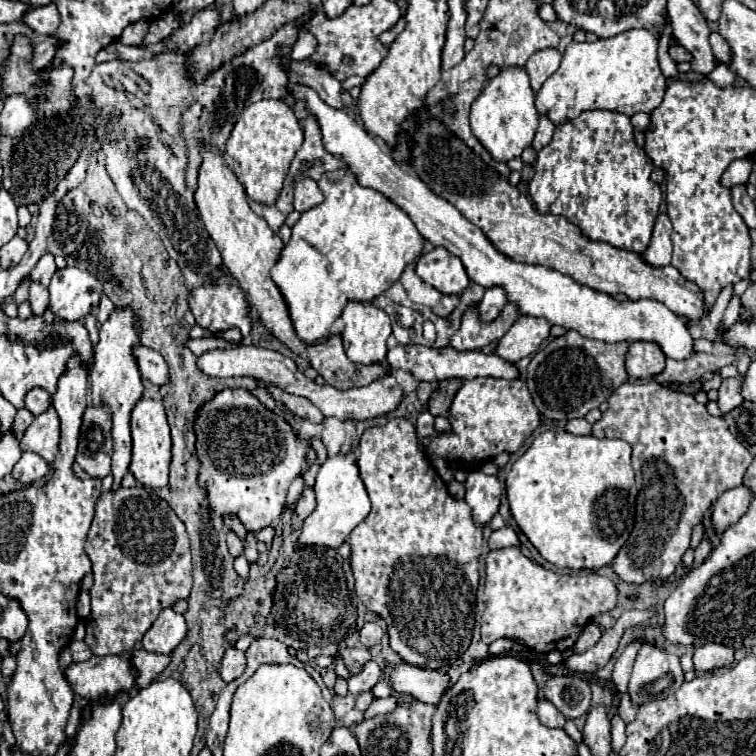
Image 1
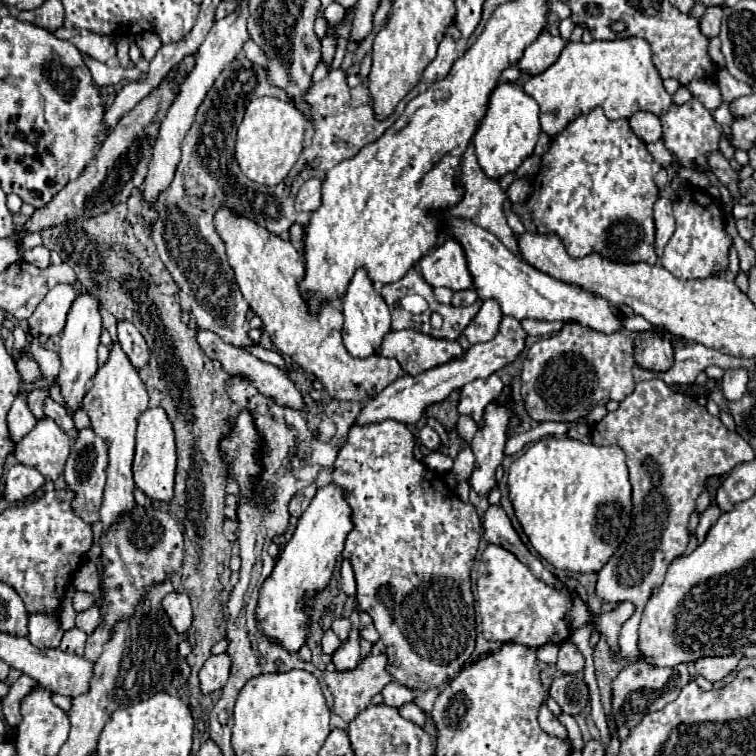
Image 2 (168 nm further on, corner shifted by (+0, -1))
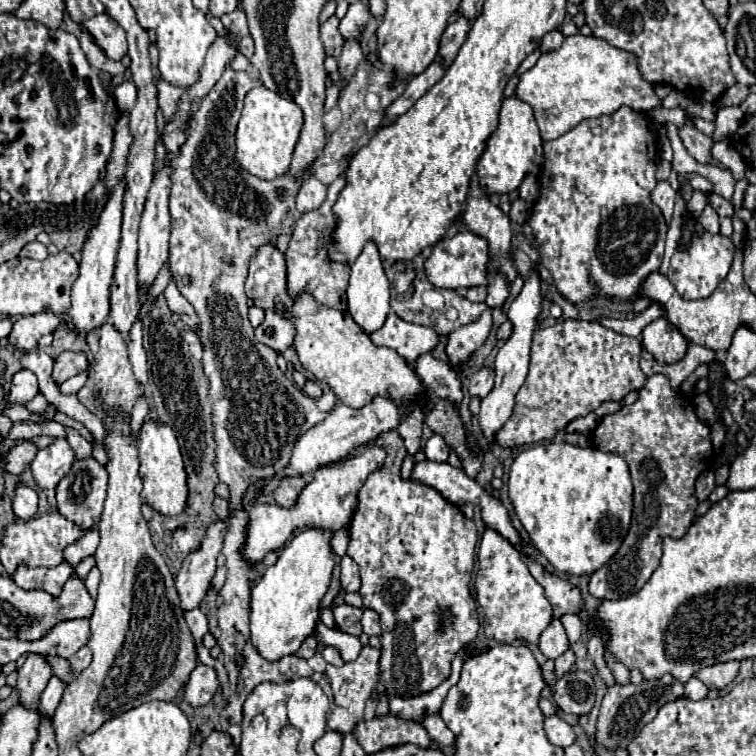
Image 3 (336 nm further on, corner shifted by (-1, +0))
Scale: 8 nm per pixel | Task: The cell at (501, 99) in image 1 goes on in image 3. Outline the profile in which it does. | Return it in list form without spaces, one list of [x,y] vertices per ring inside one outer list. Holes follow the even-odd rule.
[[[507,97],[503,99],[501,113],[499,113],[499,125],[491,133],[491,137],[485,143],[485,151],[477,163],[477,175],[479,185],[485,193],[509,193],[517,189],[527,173],[537,169],[543,159],[543,139],[539,135],[539,129],[535,125],[533,109],[519,97]]]

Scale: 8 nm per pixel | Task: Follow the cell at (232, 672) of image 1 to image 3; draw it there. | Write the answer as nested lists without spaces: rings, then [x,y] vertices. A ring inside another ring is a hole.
[[[199,663],[185,687],[185,701],[191,703],[193,707],[201,707],[205,703],[209,703],[215,695],[215,691],[219,689],[219,679],[217,679],[217,671],[213,667],[207,667],[203,663]]]

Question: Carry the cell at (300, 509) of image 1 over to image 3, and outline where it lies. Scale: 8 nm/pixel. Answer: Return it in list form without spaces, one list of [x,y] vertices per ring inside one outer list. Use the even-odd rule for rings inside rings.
[[[285,477],[285,481],[281,481],[281,485],[275,493],[277,505],[291,509],[295,505],[295,501],[299,499],[299,493],[303,491],[305,485],[307,485],[307,481],[303,477]]]

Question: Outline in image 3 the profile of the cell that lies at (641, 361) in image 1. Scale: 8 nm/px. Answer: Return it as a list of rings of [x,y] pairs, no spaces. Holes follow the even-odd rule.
[[[665,317],[649,323],[643,329],[643,347],[653,355],[657,363],[677,363],[687,351],[687,339]]]

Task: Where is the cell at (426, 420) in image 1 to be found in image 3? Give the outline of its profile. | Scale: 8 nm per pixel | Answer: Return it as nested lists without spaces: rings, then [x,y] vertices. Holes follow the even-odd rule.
[[[433,433],[433,435],[427,439],[423,451],[425,451],[425,455],[427,455],[429,461],[447,461],[447,455],[449,455],[449,447],[445,445],[443,437],[437,435],[437,433]]]

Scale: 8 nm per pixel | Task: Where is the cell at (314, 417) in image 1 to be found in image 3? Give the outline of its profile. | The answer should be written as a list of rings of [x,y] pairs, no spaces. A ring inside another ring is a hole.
[[[169,283],[169,285],[167,285],[165,297],[167,297],[169,309],[181,317],[181,321],[189,327],[189,331],[199,333],[199,319],[197,319],[197,315],[195,315],[195,309],[191,307],[191,303],[189,303],[185,297],[181,297],[181,293],[179,293],[177,287],[175,287],[175,283]]]

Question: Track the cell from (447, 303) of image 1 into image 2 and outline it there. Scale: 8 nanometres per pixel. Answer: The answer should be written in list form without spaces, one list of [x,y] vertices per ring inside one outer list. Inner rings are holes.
[[[468,288],[468,290],[460,290],[460,292],[454,292],[454,298],[452,298],[452,306],[470,306],[478,300],[478,294],[474,288]]]

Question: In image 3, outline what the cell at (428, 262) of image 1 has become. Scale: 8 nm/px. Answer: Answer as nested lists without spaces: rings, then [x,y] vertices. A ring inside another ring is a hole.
[[[463,231],[457,233],[453,237],[445,237],[441,239],[429,259],[425,261],[425,273],[427,279],[439,287],[439,289],[459,289],[459,287],[475,287],[475,285],[483,285],[485,283],[485,275],[487,275],[487,263],[489,263],[489,247],[487,241]]]

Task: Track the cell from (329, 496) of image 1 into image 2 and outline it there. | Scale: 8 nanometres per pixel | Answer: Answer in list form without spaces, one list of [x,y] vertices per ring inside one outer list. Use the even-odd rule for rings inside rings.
[[[336,484],[318,488],[312,504],[300,516],[298,526],[280,552],[272,574],[264,580],[258,592],[256,606],[256,624],[258,630],[274,644],[282,646],[288,652],[298,652],[304,646],[308,636],[310,618],[306,614],[306,596],[314,596],[330,584],[338,556],[342,554],[344,540],[354,528],[352,510],[344,498],[344,490]]]

